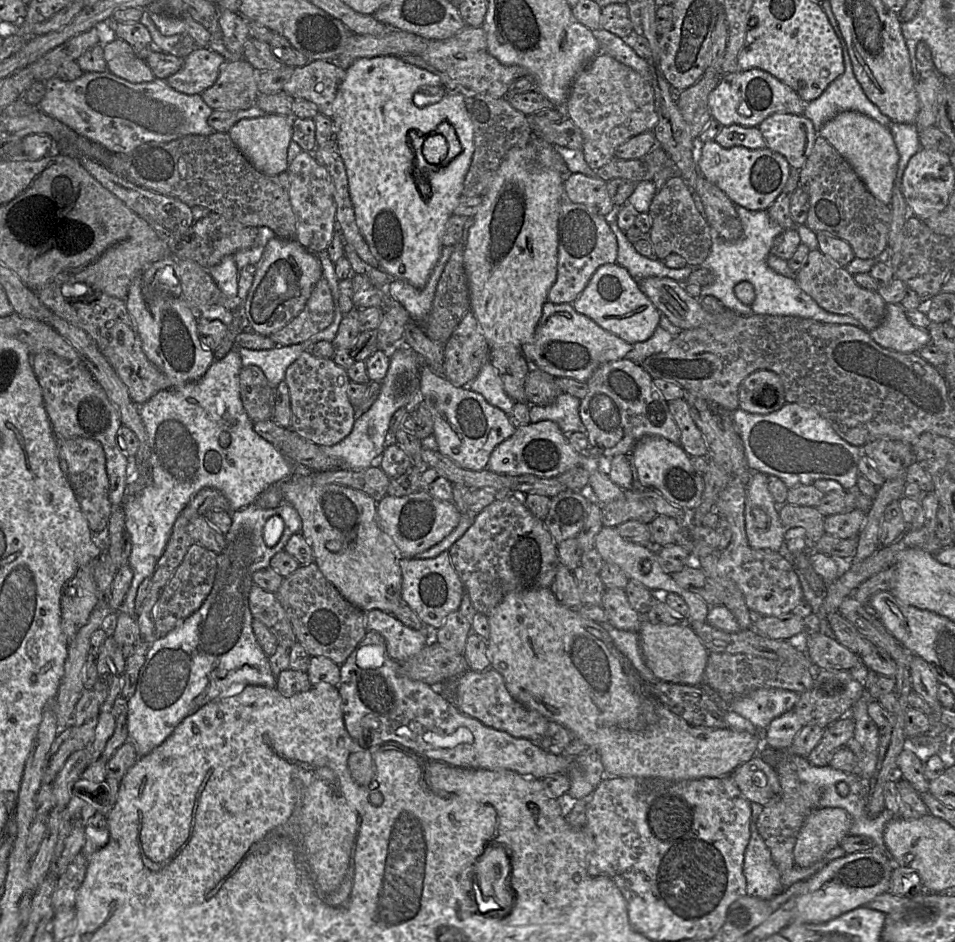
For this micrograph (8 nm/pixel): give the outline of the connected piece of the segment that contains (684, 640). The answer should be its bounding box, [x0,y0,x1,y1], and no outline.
[637,618,710,685]

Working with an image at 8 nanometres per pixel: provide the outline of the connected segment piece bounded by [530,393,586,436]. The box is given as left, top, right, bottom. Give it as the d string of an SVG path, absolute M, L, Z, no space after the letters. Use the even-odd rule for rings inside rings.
M561 393L549 405L530 405L530 421L554 421L567 436L574 432L586 433L586 427L579 415L580 401L575 396Z

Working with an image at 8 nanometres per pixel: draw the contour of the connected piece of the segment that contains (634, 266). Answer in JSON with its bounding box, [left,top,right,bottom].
[609,220,694,283]

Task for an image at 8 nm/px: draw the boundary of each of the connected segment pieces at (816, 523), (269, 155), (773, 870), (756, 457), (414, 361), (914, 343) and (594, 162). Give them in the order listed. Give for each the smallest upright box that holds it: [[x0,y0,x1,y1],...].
[[778,503,825,543],[229,114,292,176],[743,803,846,899],[731,403,861,490],[319,341,423,470],[869,303,931,353],[566,53,658,171]]

